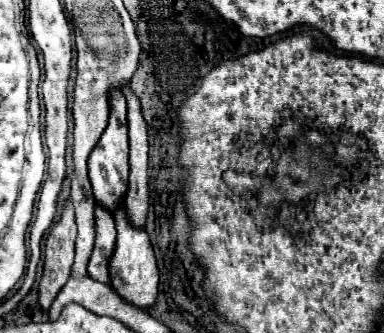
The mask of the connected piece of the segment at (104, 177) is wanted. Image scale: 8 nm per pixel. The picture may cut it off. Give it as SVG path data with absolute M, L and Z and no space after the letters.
M112 90L108 98L110 118L108 126L100 136L100 142L88 156L88 176L92 182L92 192L98 204L104 204L108 210L114 210L122 200L128 186L128 128L126 128L126 100L120 90Z

